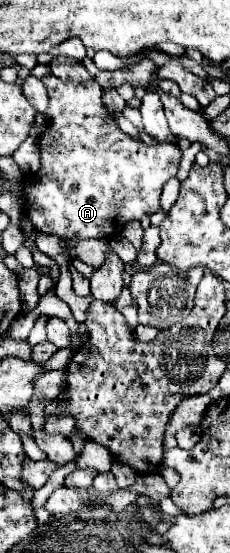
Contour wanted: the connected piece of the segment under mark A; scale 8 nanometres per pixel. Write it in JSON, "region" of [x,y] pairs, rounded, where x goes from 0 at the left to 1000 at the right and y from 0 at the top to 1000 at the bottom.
{"region":[[[200,137],[183,141],[183,148],[200,152],[209,159],[209,174],[217,174],[217,188],[209,188],[209,213],[217,213],[217,228],[191,235],[183,250],[174,250],[174,275],[183,275],[183,297],[174,297],[174,307],[157,318],[122,318],[113,329],[104,329],[104,373],[113,373],[113,383],[122,383],[122,394],[139,398],[148,412],[191,420],[191,423],[235,423],[270,434],[313,434],[313,430],[339,430],[339,434],[365,434],[365,430],[452,430],[470,423],[496,423],[513,416],[513,391],[530,391],[530,412],[539,405],[557,405],[565,398],[609,398],[617,391],[652,391],[670,387],[687,376],[696,376],[696,351],[704,351],[704,336],[748,322],[765,318],[774,311],[774,300],[783,300],[783,289],[791,289],[791,275],[765,260],[678,260],[678,264],[635,264],[617,253],[583,253],[565,250],[557,242],[539,242],[504,217],[487,213],[487,206],[461,199],[461,192],[443,188],[443,159],[417,152],[417,148],[365,148],[365,152],[330,152],[330,148],[270,148],[261,141],[243,137]]]}

